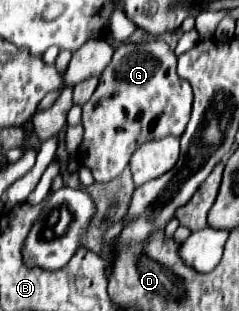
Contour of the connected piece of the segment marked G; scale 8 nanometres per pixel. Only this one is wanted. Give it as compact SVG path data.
M164 41L122 43L104 69L98 89L82 107L84 139L78 149L80 163L92 169L98 183L118 177L132 153L146 141L168 135L180 137L192 111L192 87L176 75L176 55Z

